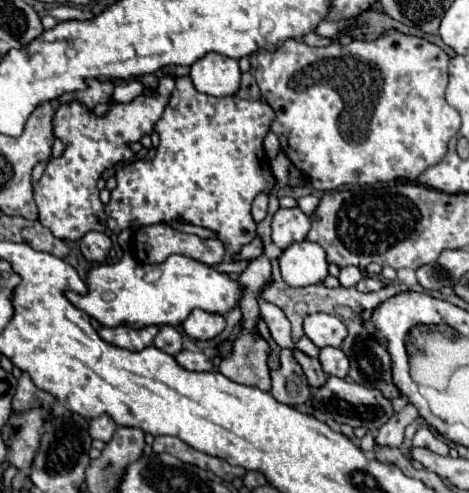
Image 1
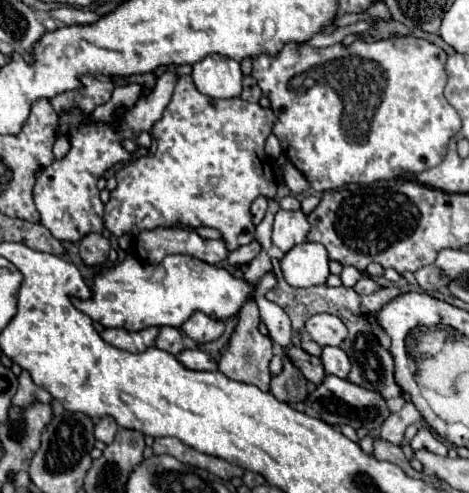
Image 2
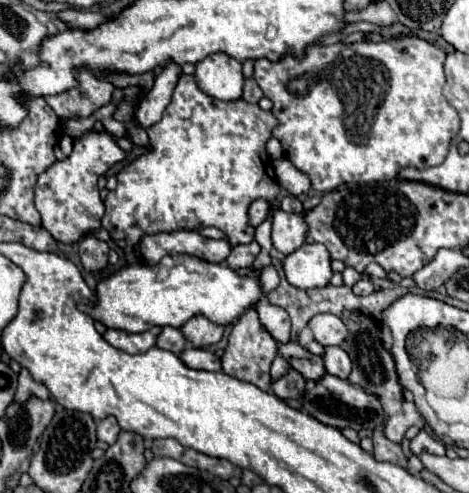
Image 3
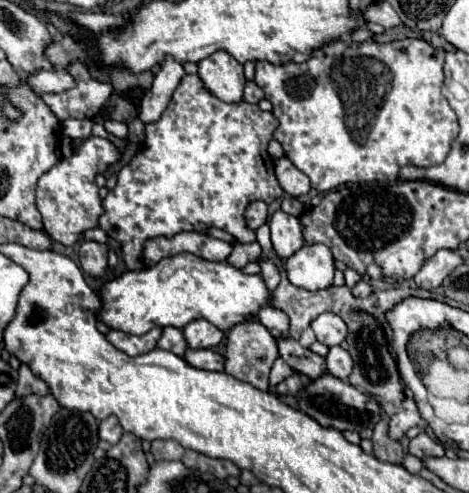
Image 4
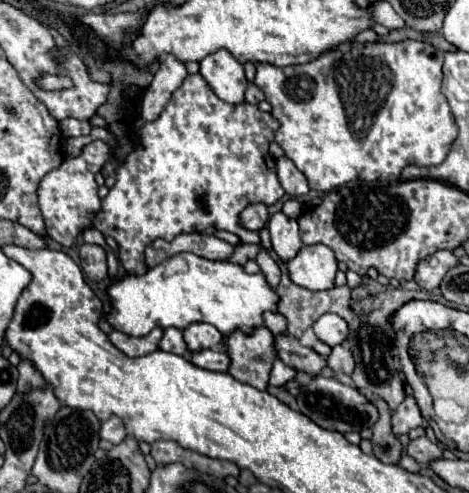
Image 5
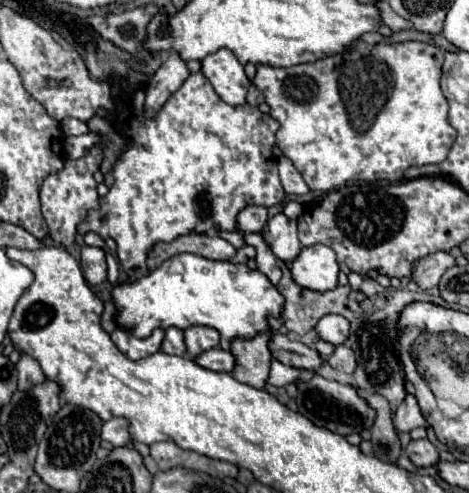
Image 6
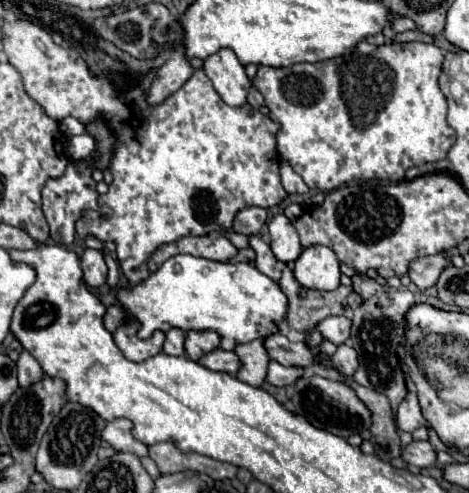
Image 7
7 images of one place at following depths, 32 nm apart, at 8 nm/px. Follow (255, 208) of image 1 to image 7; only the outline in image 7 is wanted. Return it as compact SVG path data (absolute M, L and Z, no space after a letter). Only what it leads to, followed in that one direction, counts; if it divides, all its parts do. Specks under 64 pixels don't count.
M248 206L236 214L232 232L252 236L252 234L258 234L264 224L266 224L266 210L258 206Z

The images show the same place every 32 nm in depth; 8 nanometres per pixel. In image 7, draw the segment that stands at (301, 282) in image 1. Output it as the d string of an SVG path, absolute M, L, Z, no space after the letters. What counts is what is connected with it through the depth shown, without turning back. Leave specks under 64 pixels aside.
M326 246L304 248L294 262L294 276L300 284L314 290L336 290L340 286L340 262Z

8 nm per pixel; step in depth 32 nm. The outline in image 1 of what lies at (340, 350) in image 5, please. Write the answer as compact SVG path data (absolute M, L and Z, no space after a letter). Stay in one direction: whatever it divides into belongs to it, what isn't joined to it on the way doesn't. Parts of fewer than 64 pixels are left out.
M326 346L320 350L320 362L322 362L322 368L328 376L338 376L338 378L346 378L348 376L348 358L346 354L340 350L340 348L332 348L332 346Z

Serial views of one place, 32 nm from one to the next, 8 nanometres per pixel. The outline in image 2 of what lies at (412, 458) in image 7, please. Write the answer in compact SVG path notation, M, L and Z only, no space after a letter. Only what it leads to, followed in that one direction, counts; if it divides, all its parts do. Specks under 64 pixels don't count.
M420 428L418 434L412 438L412 450L414 450L414 452L418 452L418 450L430 450L430 452L434 452L434 454L438 454L438 456L446 456L446 452L448 452L446 444L444 444L440 438L436 438L436 436L434 436L430 430L426 430L426 428Z

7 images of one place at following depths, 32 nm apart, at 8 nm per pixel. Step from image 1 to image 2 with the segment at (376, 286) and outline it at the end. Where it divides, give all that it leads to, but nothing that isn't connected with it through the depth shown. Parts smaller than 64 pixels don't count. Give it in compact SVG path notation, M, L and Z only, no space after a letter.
M363 276L354 286L354 290L361 295L371 294L379 288L380 286L370 276Z

